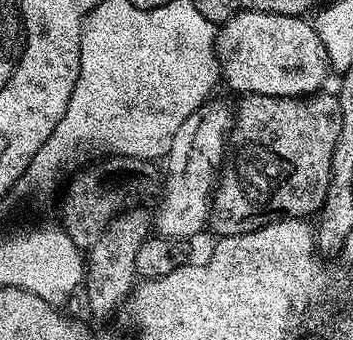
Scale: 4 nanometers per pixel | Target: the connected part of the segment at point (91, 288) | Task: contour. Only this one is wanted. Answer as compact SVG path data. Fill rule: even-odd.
M123 210L100 233L96 245L88 249L88 258L84 263L84 291L90 311L98 319L106 319L128 296L136 286L136 252L152 234L152 219L142 211Z

